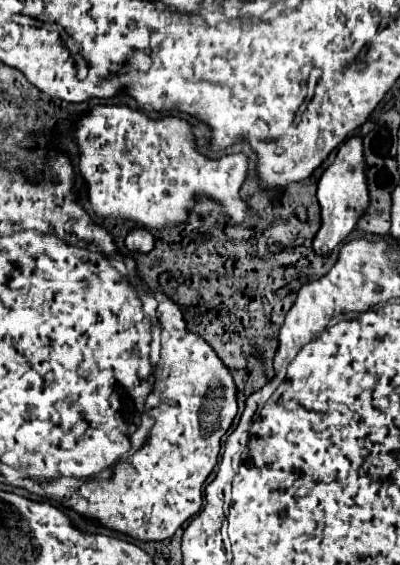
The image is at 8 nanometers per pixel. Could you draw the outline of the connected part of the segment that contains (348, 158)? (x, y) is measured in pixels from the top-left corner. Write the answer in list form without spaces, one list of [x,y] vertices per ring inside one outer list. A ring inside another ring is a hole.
[[[351,137],[341,145],[335,161],[325,169],[325,173],[319,179],[317,199],[321,205],[323,221],[321,221],[321,229],[313,239],[315,251],[333,251],[353,231],[359,215],[367,209],[369,191],[363,171],[365,171],[365,159],[361,153],[361,137]]]

